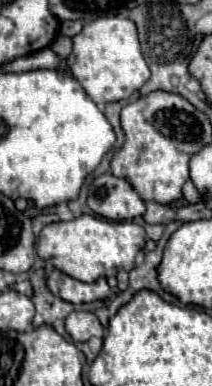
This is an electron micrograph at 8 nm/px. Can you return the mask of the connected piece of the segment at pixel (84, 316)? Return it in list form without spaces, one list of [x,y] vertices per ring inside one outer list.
[[[72,312],[66,318],[66,330],[74,342],[86,342],[92,336],[104,336],[104,328],[92,312]]]

